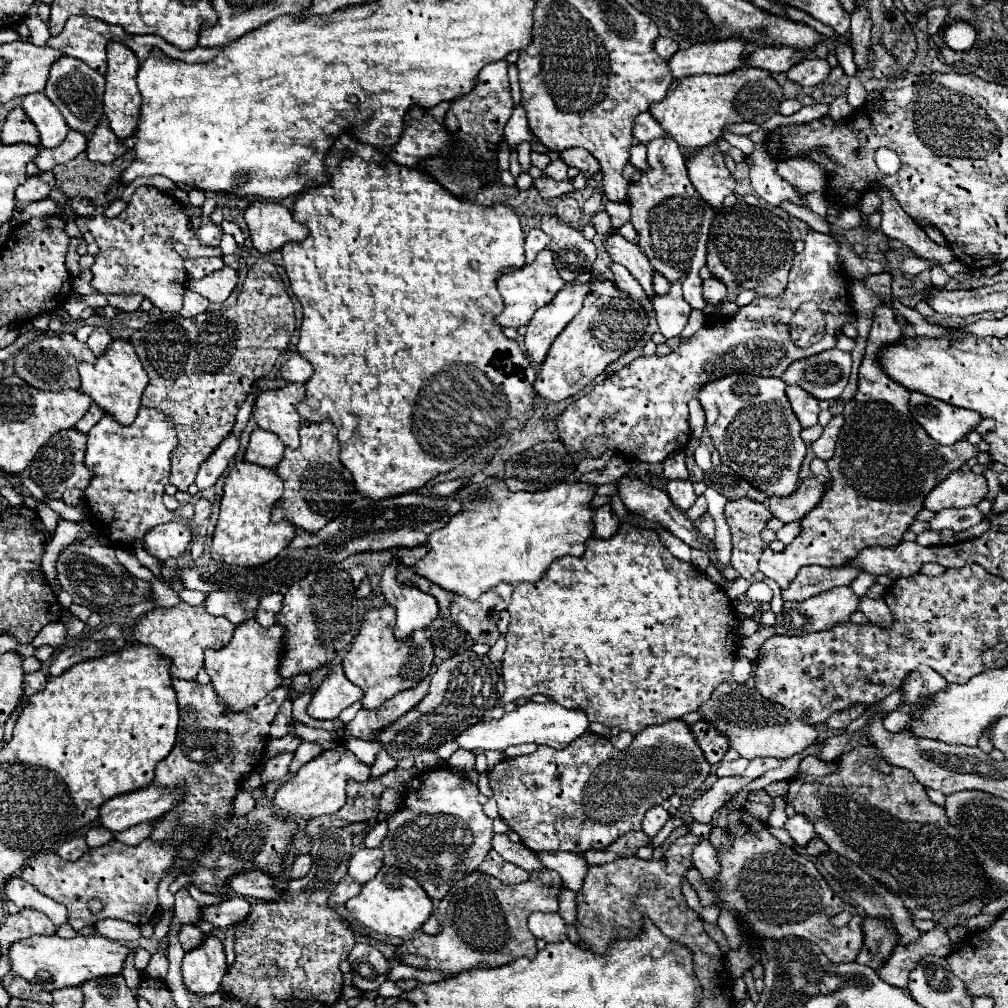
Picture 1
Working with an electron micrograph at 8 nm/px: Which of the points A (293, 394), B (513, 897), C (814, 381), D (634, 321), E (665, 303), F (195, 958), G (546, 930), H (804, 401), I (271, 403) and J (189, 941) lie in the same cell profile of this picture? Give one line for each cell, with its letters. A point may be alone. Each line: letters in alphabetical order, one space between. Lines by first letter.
A I
B
C
D
E
F
G
H
J

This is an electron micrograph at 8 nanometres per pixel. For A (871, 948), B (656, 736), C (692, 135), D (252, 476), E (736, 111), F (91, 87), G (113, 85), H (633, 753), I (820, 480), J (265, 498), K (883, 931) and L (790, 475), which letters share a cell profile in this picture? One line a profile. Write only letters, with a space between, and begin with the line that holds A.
A K
B H
C E
D J
F
G
I
L

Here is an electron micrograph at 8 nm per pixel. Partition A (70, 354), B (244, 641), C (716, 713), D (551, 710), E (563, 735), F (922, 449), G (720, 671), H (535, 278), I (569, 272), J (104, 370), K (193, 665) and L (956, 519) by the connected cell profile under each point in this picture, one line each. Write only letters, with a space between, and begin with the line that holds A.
A
B
C
D E
F
G
H
I
J
K
L

